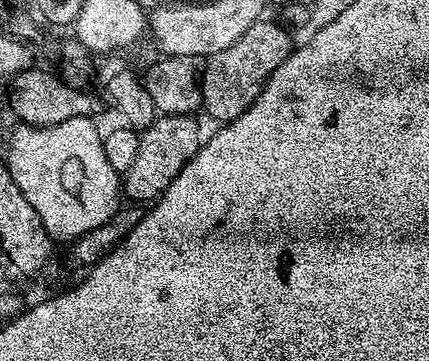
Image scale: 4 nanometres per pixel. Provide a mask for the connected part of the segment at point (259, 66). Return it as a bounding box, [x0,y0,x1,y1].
[201,21,295,124]

